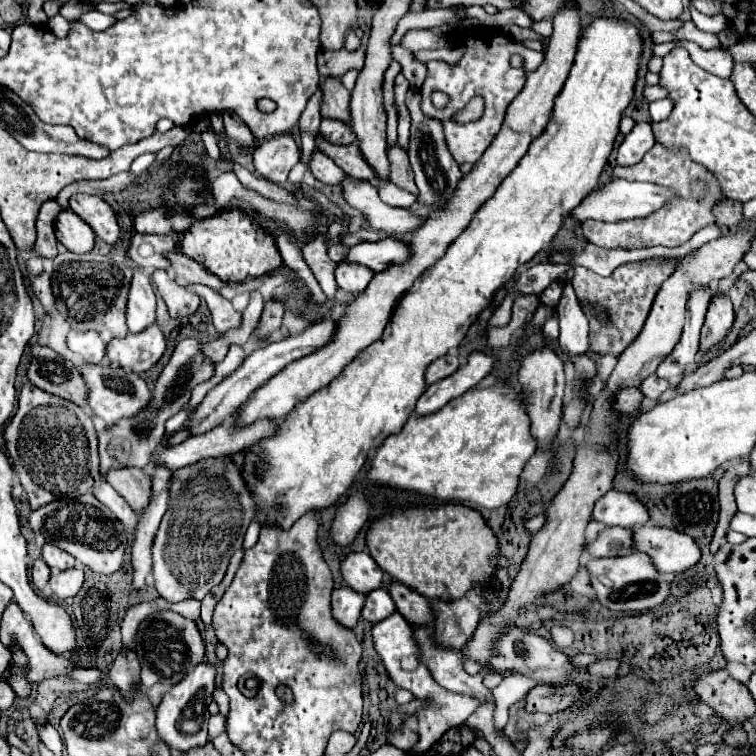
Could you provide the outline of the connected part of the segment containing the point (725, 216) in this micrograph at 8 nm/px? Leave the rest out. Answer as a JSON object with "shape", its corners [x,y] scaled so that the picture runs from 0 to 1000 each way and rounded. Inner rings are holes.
{"shape":[[[956,263],[943,274],[946,282],[946,295],[954,300],[972,300],[983,295],[983,271],[978,266]]]}

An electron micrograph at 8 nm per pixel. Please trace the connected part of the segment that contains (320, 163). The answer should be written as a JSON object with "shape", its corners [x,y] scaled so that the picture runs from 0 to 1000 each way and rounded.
{"shape":[[[417,197],[411,202],[411,213],[409,213],[409,224],[417,231],[417,237],[433,242],[433,245],[446,245],[451,242],[451,237],[456,234],[456,229],[440,216],[440,210],[435,210],[427,200]]]}

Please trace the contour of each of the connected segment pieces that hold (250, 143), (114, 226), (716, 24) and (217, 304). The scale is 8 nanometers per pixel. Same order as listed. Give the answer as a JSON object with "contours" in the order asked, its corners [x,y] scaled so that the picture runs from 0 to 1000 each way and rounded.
{"contours":[[[[295,149],[298,157],[298,176],[311,184],[321,197],[327,194],[337,194],[337,181],[335,176],[327,171],[327,165],[321,165],[321,160],[316,160],[316,155],[311,155],[311,149]]],[[[97,258],[91,263],[94,279],[99,279],[118,300],[126,306],[131,316],[139,321],[155,321],[157,316],[157,295],[147,271],[131,258]]],[[[913,3],[911,13],[914,19],[914,26],[922,34],[923,38],[939,44],[950,44],[963,34],[963,26],[956,20],[950,19],[944,21],[934,21],[923,16]]],[[[255,377],[255,382],[274,398],[274,406],[279,411],[282,419],[282,430],[287,438],[300,440],[303,435],[313,435],[319,433],[321,425],[321,414],[313,411],[306,398],[300,398],[298,393],[292,393],[287,385],[279,385],[276,380],[269,377]]]]}

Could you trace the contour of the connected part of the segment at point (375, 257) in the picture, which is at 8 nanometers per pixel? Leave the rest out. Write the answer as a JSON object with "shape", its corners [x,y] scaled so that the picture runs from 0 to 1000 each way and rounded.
{"shape":[[[509,313],[496,321],[475,321],[462,329],[456,340],[459,348],[475,348],[493,358],[507,358],[517,348],[533,348],[541,340],[538,319],[528,319],[522,313]]]}

